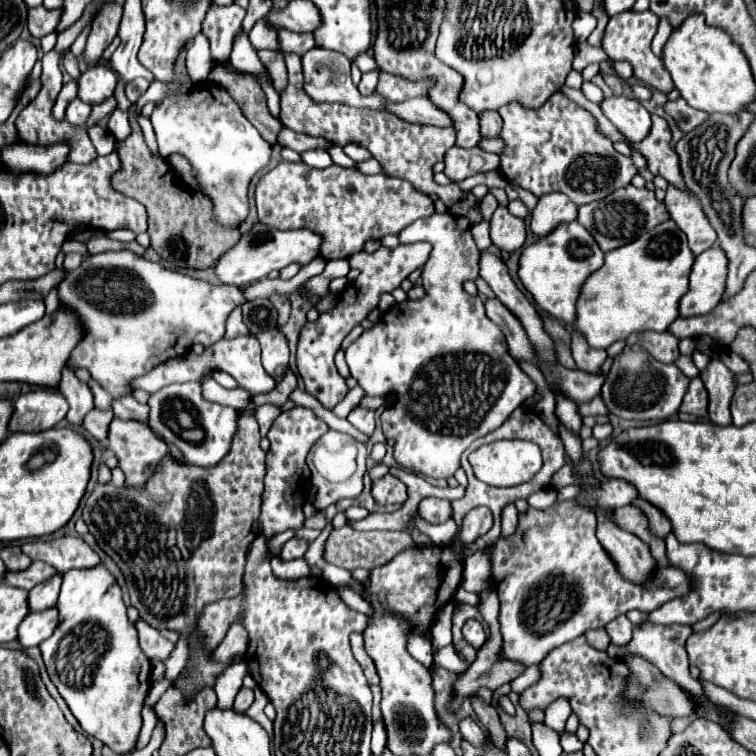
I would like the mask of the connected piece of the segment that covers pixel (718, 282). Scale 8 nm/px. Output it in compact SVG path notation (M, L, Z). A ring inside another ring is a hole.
M712 247L696 257L690 271L690 289L680 301L680 315L710 313L724 297L728 259L720 247Z

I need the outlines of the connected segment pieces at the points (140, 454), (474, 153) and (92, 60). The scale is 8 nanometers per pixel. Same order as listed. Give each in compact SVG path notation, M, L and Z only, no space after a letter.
M114 417L112 423L110 423L108 447L118 457L118 465L126 475L126 485L128 487L142 487L148 481L148 477L152 475L152 469L158 467L164 461L164 457L168 455L166 443L162 439L158 439L146 423L124 421L124 419L118 419L118 417Z
M452 147L444 157L444 165L446 165L444 175L450 181L458 183L458 181L464 181L470 175L498 169L500 157L496 153L486 153L480 147L474 147L474 149Z
M104 3L102 11L92 21L92 31L88 35L86 47L84 47L84 61L88 65L96 65L102 57L102 51L112 43L112 39L118 35L118 25L122 17L122 5L116 3Z

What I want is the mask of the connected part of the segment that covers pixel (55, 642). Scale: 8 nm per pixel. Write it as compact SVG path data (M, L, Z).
M102 563L94 565L92 569L70 569L68 573L64 573L56 607L60 609L60 623L54 635L40 645L48 675L58 687L72 715L78 719L82 731L100 739L114 753L124 755L136 747L142 727L140 711L150 689L150 661L138 645L138 631L126 617L122 591L114 575Z

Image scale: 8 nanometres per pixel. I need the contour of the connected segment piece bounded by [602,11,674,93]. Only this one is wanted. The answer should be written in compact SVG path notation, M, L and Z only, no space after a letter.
M624 11L620 15L614 15L608 21L608 27L604 29L604 37L602 37L602 49L610 55L608 63L611 66L614 61L630 61L634 67L636 79L640 79L644 85L648 85L652 89L668 93L674 89L670 73L664 69L664 63L660 61L660 57L656 57L650 49L650 43L656 35L656 29L658 29L658 19L656 19L656 15L652 15L652 11L644 11L644 13Z

